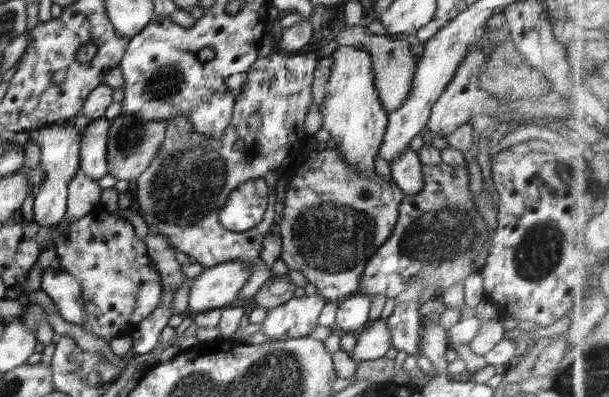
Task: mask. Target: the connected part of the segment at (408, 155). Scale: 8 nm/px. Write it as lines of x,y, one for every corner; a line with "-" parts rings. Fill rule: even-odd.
405,147
398,157
389,162
389,168
391,179
405,196
415,196
425,188
422,162
419,155
409,147

